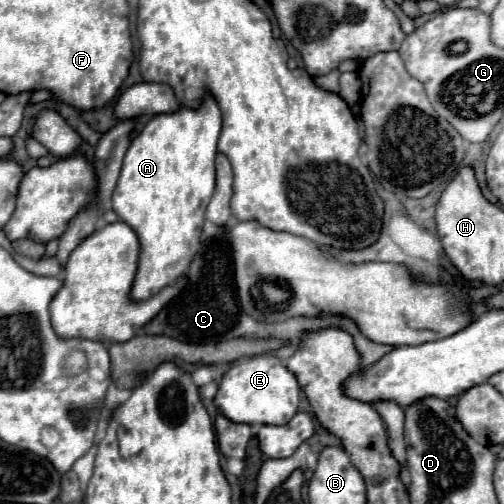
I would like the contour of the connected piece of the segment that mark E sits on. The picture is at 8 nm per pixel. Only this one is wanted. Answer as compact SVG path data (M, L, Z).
M264 353L250 359L240 359L224 373L214 405L234 423L246 425L286 425L298 411L300 385L276 355Z

